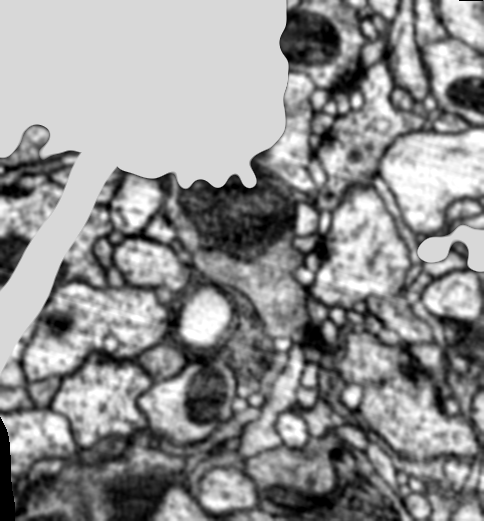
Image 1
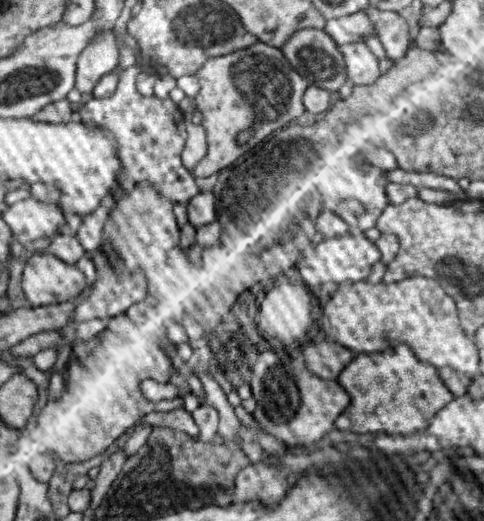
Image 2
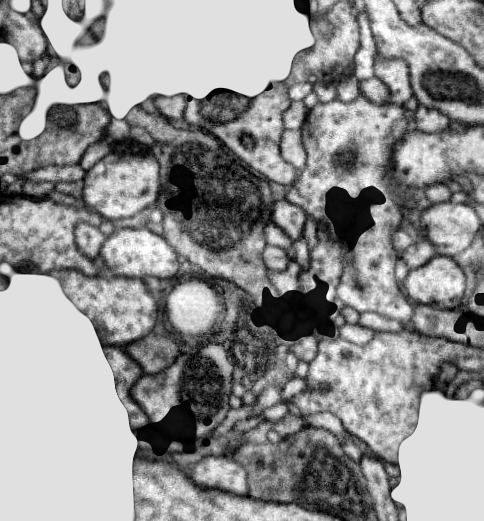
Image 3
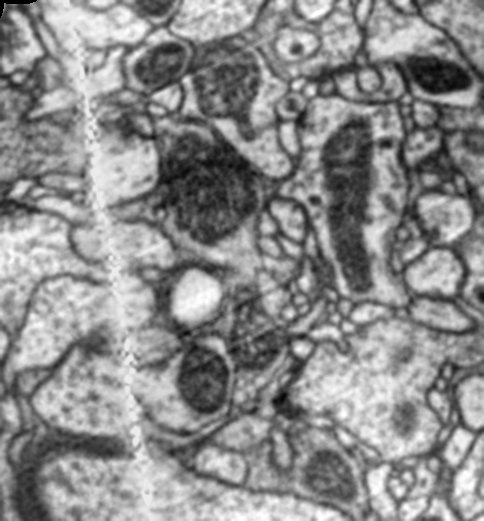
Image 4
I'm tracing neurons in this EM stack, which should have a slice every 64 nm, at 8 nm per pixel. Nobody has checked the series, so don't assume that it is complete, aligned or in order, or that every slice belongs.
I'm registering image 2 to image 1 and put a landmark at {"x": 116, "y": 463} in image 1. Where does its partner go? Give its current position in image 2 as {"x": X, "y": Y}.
{"x": 377, "y": 459}

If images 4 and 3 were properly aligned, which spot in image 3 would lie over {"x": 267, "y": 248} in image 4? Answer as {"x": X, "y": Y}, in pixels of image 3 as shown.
{"x": 268, "y": 256}

